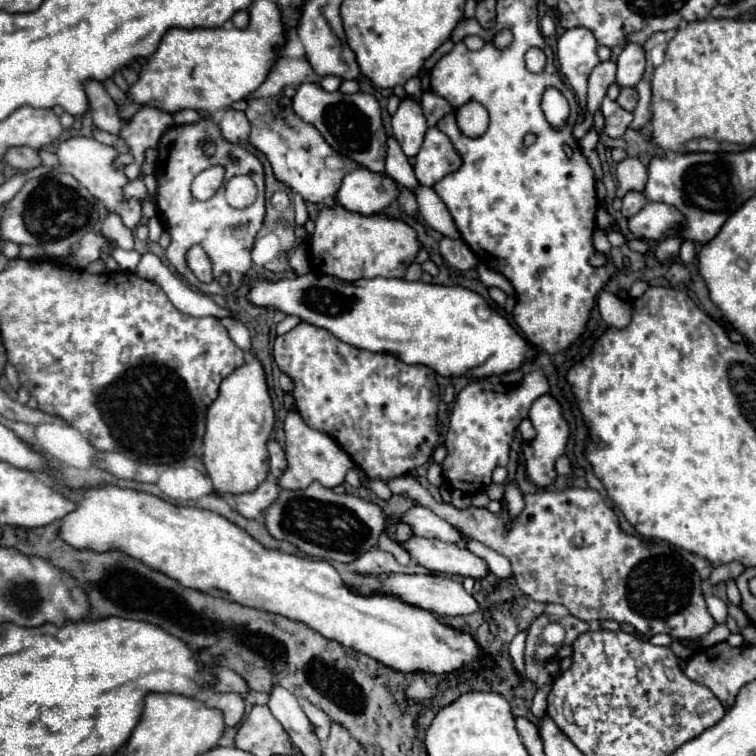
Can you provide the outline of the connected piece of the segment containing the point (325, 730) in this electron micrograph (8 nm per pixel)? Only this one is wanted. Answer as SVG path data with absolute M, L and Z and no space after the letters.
M302 701L302 711L310 719L310 723L314 725L314 731L316 731L318 739L324 741L328 737L328 733L330 733L330 719L328 719L328 715L324 711L320 711L318 707L314 707L312 703L308 703L308 701Z

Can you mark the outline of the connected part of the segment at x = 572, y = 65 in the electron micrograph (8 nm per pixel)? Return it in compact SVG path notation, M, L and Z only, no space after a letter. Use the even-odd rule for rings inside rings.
M584 27L568 29L558 39L556 57L560 63L560 71L572 85L584 113L586 113L588 75L600 63L600 59L596 55L596 47L598 47L598 43L596 43L594 35Z

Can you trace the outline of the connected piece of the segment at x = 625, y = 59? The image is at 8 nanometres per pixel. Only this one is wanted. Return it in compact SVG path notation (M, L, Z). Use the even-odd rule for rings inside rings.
M628 43L618 57L616 83L620 87L634 87L646 69L646 51L640 43Z

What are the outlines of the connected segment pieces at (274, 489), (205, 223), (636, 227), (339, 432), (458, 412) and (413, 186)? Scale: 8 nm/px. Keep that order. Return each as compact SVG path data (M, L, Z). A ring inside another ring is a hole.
M264 481L256 491L236 495L236 511L248 519L262 521L264 507L268 507L268 503L276 499L276 495L280 495L280 487L272 481Z
M200 119L196 123L188 123L188 125L172 125L158 143L158 161L156 161L156 179L158 179L158 191L156 191L156 205L158 205L158 219L162 223L162 227L170 233L172 241L166 249L166 257L168 261L174 265L174 269L196 289L200 289L202 293L214 293L214 295L230 295L234 293L248 269L252 267L250 261L250 249L254 243L256 233L262 227L264 221L264 167L260 163L260 159L250 153L248 149L234 145L234 143L224 143L224 139L220 139L220 127L212 121L212 119ZM202 141L214 141L216 143L216 155L214 157L204 157L200 143ZM212 165L224 165L226 167L226 175L222 181L222 187L206 201L196 201L192 197L190 185L194 181L194 177L198 173L202 173L204 169L212 167ZM234 175L248 175L252 177L252 181L258 187L258 197L254 201L254 205L246 207L246 209L234 209L226 203L224 199L224 185L228 183L228 179L232 179ZM192 245L202 245L202 249L206 251L206 255L212 261L212 271L214 271L214 281L212 283L202 283L188 267L186 263L186 253ZM222 273L230 273L232 285L230 287L220 287L218 279Z
M650 201L642 207L640 213L636 213L632 219L628 219L628 229L632 231L632 235L636 239L658 241L678 221L682 221L682 215L676 211L676 207Z
M300 321L286 335L276 337L274 361L280 371L292 379L296 407L306 425L336 439L338 445L350 455L356 465L360 465L360 469L368 477L390 481L412 473L432 457L432 451L438 445L436 413L440 395L436 373L430 367L408 365L390 353L374 353L352 347L336 339L328 329L314 327L312 323L304 321Z
M540 371L526 373L520 387L506 387L498 381L472 381L456 397L450 413L450 425L446 433L448 455L442 461L444 477L452 489L460 489L466 495L476 495L492 483L494 467L508 463L510 443L520 421L528 415L532 403L550 393L550 383Z
M388 139L388 155L386 155L386 173L400 185L410 189L412 193L420 187L412 165L408 163L404 151L400 151L400 145L396 143L396 139Z

